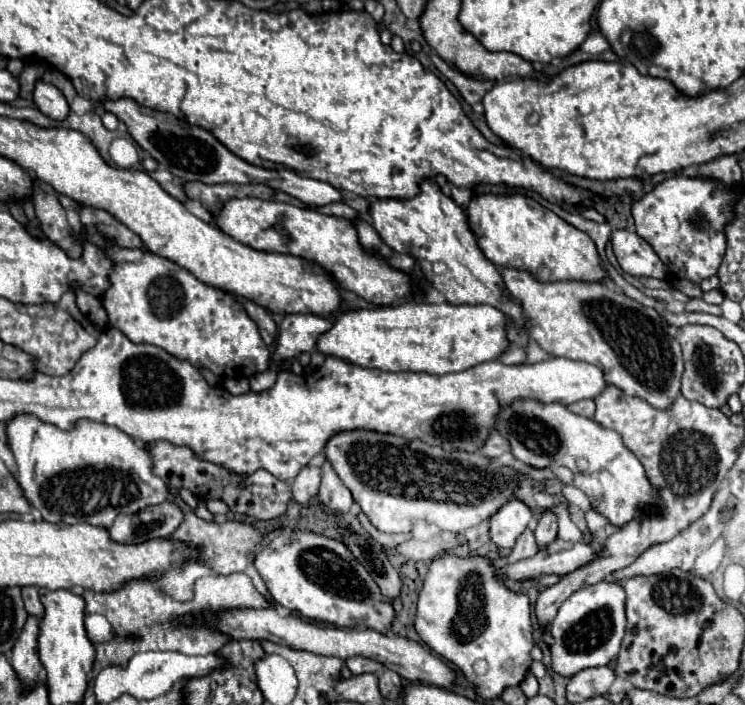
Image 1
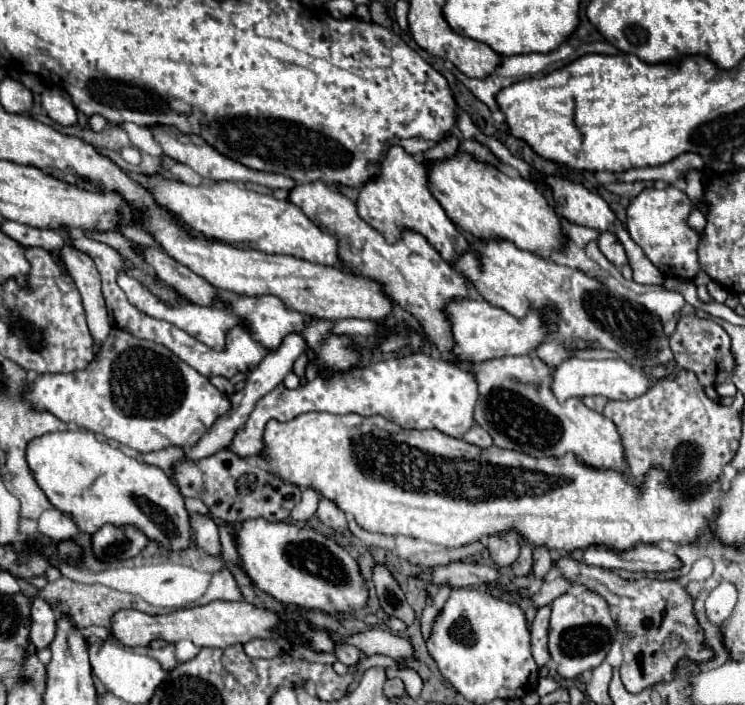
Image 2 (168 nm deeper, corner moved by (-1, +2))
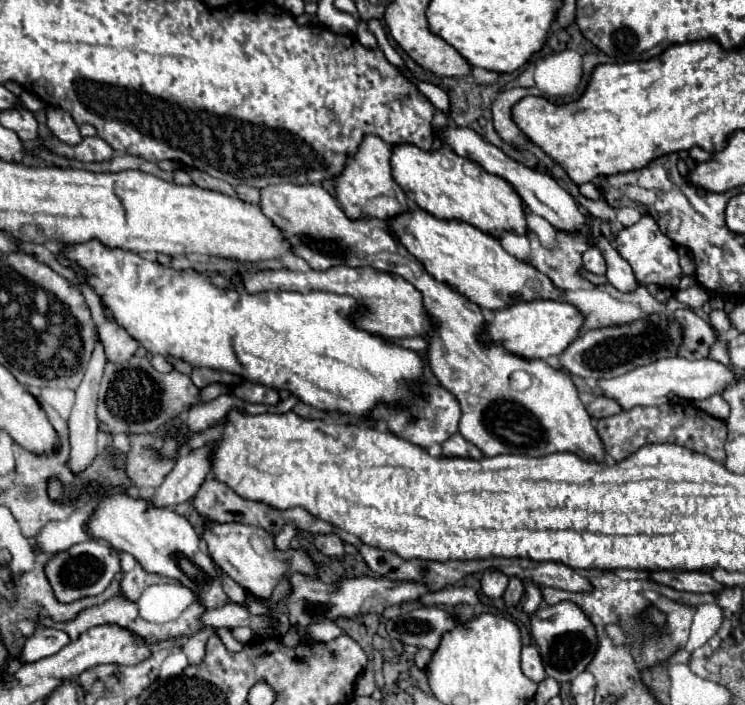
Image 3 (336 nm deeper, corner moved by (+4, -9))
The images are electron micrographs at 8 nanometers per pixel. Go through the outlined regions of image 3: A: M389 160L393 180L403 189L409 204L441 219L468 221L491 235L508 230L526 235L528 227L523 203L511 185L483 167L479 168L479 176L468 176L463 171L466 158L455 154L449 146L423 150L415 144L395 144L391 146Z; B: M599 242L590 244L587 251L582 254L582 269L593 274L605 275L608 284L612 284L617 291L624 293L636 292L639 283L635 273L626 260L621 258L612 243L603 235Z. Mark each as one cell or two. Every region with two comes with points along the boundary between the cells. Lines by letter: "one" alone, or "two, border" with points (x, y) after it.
A: one
B: two, border (596, 244), (605, 262), (604, 274)

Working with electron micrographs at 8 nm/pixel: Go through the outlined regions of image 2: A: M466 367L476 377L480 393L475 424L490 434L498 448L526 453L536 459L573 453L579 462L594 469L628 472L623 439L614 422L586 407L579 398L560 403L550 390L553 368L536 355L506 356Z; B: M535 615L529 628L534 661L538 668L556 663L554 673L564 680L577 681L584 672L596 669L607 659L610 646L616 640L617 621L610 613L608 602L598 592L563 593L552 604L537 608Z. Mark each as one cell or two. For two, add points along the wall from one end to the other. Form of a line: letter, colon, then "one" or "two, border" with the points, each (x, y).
A: one
B: two, border (551, 604), (547, 631), (547, 647), (551, 662)

